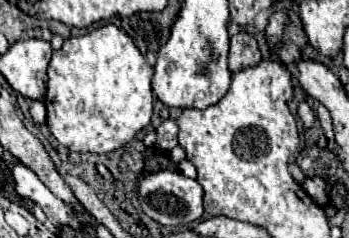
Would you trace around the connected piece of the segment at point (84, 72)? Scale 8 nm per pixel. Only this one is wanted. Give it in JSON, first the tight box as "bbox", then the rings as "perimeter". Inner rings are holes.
{"bbox":[45,24,153,154],"perimeter":[[[113,24],[101,26],[79,38],[67,38],[63,48],[53,52],[49,62],[49,82],[45,94],[47,126],[55,140],[71,152],[109,154],[131,142],[143,128],[149,126],[153,114],[151,80],[153,68],[145,62],[133,40]]]}

